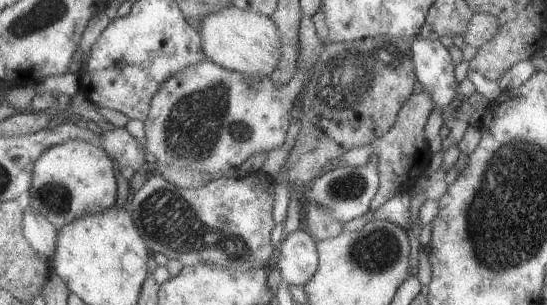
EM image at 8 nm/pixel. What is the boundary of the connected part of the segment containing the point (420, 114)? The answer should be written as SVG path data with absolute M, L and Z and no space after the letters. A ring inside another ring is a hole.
M426 90L411 93L410 97L402 104L395 122L388 131L373 139L370 144L350 148L338 158L336 163L341 165L358 167L373 163L376 167L379 181L375 196L370 201L370 210L380 207L396 193L410 192L415 185L416 178L426 171L432 153L424 138L424 124L434 107L433 99Z

